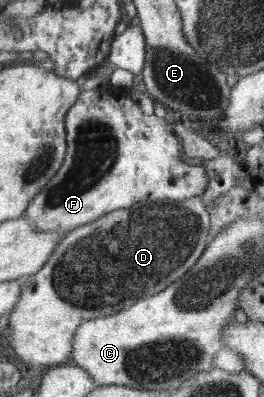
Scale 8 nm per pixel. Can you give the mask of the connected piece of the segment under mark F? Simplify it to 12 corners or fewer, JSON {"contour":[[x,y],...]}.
{"contour":[[107,82],[24,216],[68,233],[208,189],[166,118]]}

